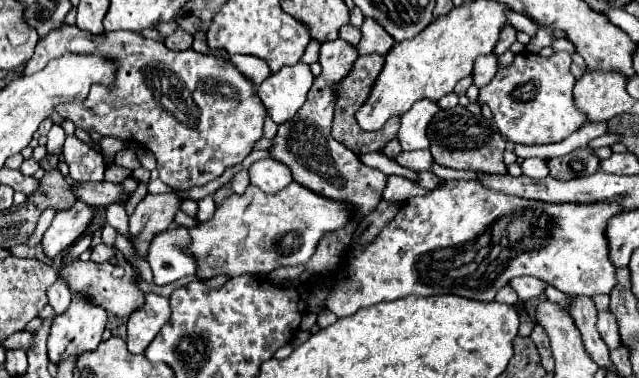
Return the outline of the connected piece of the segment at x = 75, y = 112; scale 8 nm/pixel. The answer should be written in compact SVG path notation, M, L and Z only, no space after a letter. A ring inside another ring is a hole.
M61 24L61 28L49 32L39 40L35 56L25 66L25 74L35 74L47 66L51 58L57 58L63 52L77 54L101 54L117 60L119 74L115 86L91 86L91 92L85 102L61 106L59 116L71 120L77 128L85 132L99 132L101 136L115 136L127 142L139 142L141 146L149 146L149 150L157 158L157 170L163 184L173 190L189 190L193 186L207 184L223 174L227 166L235 166L243 162L253 144L263 136L263 120L265 108L259 98L253 94L251 82L239 74L239 70L225 58L213 54L201 54L191 50L173 52L167 50L163 42L147 40L137 32L109 32L109 34L91 34L79 30L77 26Z

